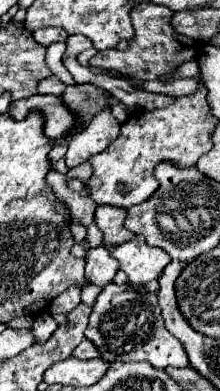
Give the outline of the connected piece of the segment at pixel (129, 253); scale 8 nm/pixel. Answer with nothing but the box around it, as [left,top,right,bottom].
[112,235,172,283]

